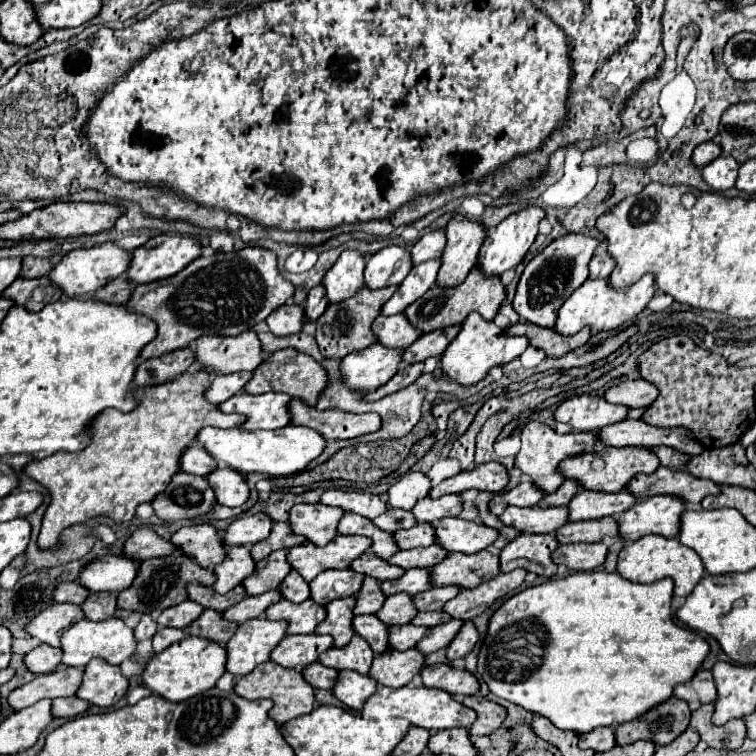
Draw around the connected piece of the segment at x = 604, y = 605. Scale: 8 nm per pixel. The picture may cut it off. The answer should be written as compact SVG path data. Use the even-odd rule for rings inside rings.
M593 570L593 572L575 572L575 574L569 574L569 576L567 576L567 578L557 578L557 580L547 580L547 582L543 582L543 584L539 584L539 586L533 586L533 588L527 588L527 590L523 590L523 592L519 592L519 594L515 594L515 596L511 596L511 598L509 598L509 600L505 600L505 602L503 602L503 604L501 604L501 606L499 606L499 608L497 608L497 610L495 610L495 612L493 612L493 616L491 616L491 618L489 618L489 624L487 624L487 634L485 634L485 638L483 638L483 642L481 642L481 648L483 648L483 650L485 650L485 654L487 654L487 656L495 656L495 658L479 658L479 660L477 660L477 672L479 672L479 674L481 674L481 678L483 678L483 680L485 680L485 682L487 682L487 686L489 686L489 690L491 690L491 692L493 692L493 694L495 694L495 696L499 696L499 698L505 698L505 700L509 700L509 702L513 702L513 704L517 704L517 706L521 706L521 708L525 708L525 710L529 710L529 712L533 712L533 714L539 714L539 716L543 716L543 718L547 718L547 720L551 720L551 724L553 724L553 726L557 726L557 728L559 728L559 730L573 730L573 732L577 732L577 734L585 734L585 732L589 732L589 730L593 730L593 728L599 728L599 726L611 726L611 728L615 728L615 726L619 726L619 724L623 724L623 722L631 722L631 720L633 720L633 718L639 718L639 716L641 716L641 714L643 714L643 712L645 712L645 710L649 710L649 706L657 706L657 702L665 702L665 698L669 698L669 696L673 696L673 686L675 686L675 684L679 684L679 682L689 682L689 678L693 678L693 674L695 674L695 672L697 672L697 668L699 668L699 666L701 666L701 662L703 662L703 660L705 660L705 656L707 656L707 654L709 654L709 644L707 644L707 642L705 642L705 640L703 640L703 636L699 636L699 634L697 634L697 632L693 632L693 630L687 630L687 628L683 628L683 626L677 626L677 624L675 624L675 620L671 620L671 596L673 596L673 580L671 580L671 578L665 578L665 580L657 580L657 582L653 582L653 584L633 584L633 582L629 582L629 580L625 580L625 578L621 578L621 576L619 576L619 574L615 574L615 572L613 572L613 574L609 574L609 572L603 572L603 570ZM529 624L537 624L537 626L539 626L539 630L541 630L541 658L535 658L535 654L529 654L529 656L525 656L525 646L527 646L527 644L529 644L529 642L527 642L527 640L525 640L525 636L523 636L523 634L529 634L529 632L531 632L531 634L533 634L533 632L535 632L535 628L533 628L533 626L529 626Z

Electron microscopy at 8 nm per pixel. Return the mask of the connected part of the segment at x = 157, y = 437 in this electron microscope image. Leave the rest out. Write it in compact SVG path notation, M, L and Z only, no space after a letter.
M199 370L195 374L183 372L177 378L146 388L136 388L132 394L139 400L139 406L133 412L119 412L119 410L105 410L101 416L95 418L91 426L91 446L87 446L81 452L57 452L49 458L29 462L25 466L25 472L41 482L51 492L51 504L43 516L43 526L39 534L39 546L41 548L53 548L59 542L59 534L79 522L85 522L95 516L109 516L117 524L129 522L135 516L135 508L143 502L153 502L155 496L159 496L167 484L171 482L171 476L177 474L179 460L189 448L191 442L195 442L197 434L205 426L215 428L235 428L245 422L245 416L241 414L225 414L219 410L217 404L211 404L205 398L205 390L209 388L211 378L207 370Z

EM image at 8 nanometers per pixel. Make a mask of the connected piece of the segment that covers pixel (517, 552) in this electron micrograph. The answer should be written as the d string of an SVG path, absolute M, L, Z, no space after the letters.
M519 534L499 554L501 572L523 568L527 572L535 572L537 576L553 578L557 574L557 566L551 560L551 552L557 546L559 544L553 534Z

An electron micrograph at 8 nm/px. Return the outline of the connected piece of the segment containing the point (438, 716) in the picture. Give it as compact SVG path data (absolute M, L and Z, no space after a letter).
M379 686L371 698L365 700L361 712L363 718L379 720L379 718L389 718L389 716L401 716L407 718L413 726L421 726L425 730L445 730L445 728L469 728L475 722L473 710L461 706L461 702L451 700L451 694L445 694L443 690L429 690L425 686L419 688L385 688Z

